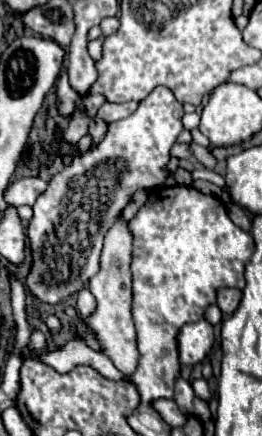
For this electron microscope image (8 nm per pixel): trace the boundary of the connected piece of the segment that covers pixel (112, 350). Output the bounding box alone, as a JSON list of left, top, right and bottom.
[86,220,138,376]

